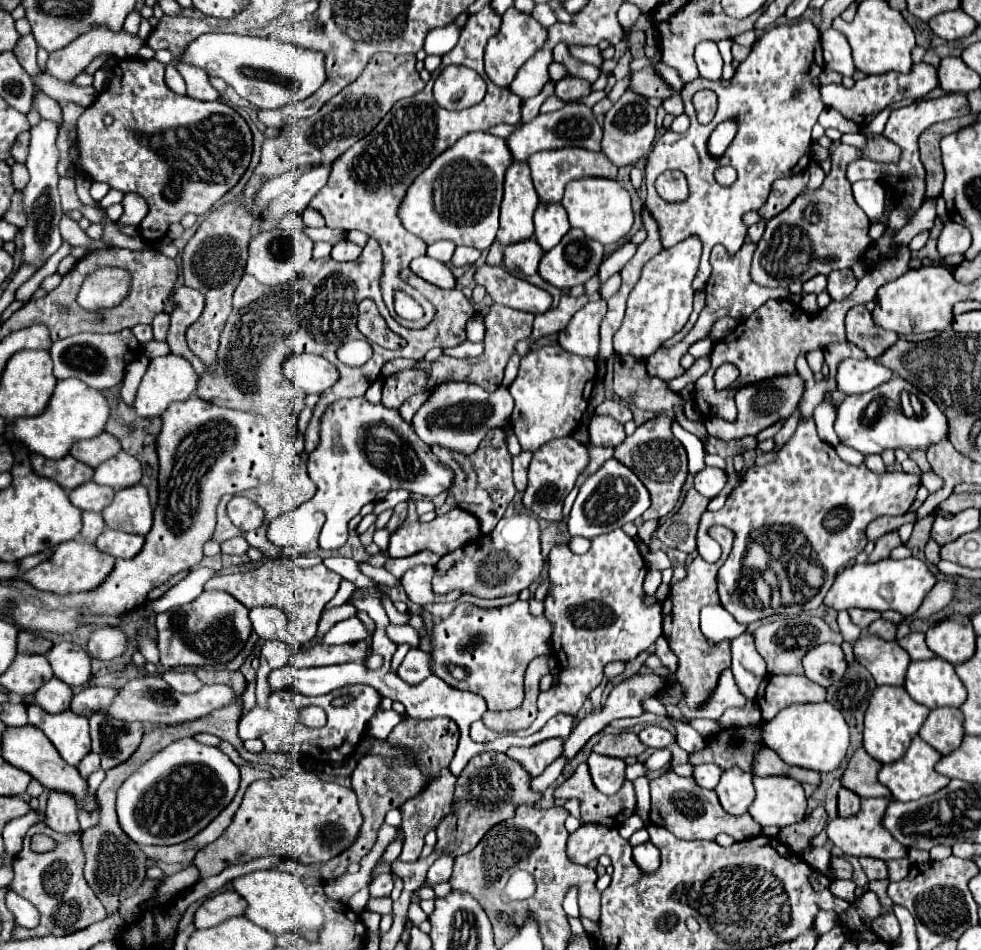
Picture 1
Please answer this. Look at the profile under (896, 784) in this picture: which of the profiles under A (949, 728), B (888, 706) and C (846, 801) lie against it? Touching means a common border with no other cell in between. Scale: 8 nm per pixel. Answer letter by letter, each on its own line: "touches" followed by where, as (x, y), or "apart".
A: touches (930, 745)
B: touches (904, 754)
C: apart

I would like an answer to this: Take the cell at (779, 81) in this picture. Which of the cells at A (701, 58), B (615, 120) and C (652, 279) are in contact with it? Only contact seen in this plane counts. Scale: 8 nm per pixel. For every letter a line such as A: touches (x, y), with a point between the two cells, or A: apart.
A: touches (709, 79)
B: touches (652, 148)
C: touches (700, 256)

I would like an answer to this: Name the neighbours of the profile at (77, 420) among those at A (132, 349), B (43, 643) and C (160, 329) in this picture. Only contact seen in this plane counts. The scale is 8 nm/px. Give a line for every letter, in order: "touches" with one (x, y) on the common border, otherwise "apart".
A: touches (82, 381)
B: apart
C: apart

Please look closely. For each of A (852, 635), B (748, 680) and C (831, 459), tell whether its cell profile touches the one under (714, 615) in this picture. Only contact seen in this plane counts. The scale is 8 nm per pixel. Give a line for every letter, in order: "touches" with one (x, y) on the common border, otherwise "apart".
A: apart
B: touches (739, 635)
C: touches (733, 615)

